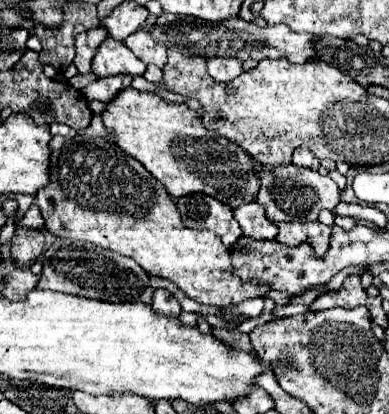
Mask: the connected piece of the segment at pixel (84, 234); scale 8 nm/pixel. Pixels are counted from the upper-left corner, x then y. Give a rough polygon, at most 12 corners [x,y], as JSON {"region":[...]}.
{"region":[[53,136],[45,228],[199,304],[267,296],[139,160]]}

